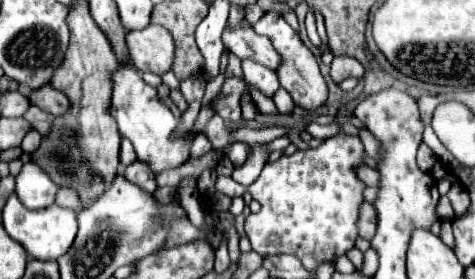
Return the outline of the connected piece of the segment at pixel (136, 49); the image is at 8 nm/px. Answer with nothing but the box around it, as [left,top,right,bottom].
[126,25,174,75]

